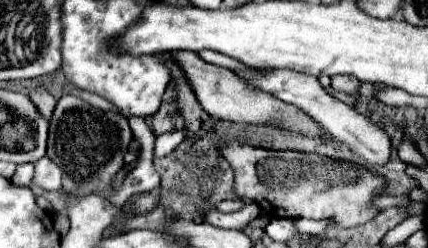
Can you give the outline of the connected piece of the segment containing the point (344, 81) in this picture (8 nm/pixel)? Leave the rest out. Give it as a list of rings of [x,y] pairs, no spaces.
[[[335,75],[335,77],[331,79],[331,87],[333,87],[335,91],[343,91],[343,93],[357,93],[359,85],[361,85],[361,83],[359,83],[355,77],[349,77],[349,75]]]

